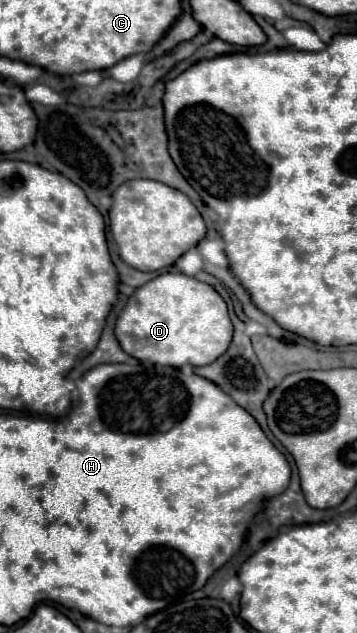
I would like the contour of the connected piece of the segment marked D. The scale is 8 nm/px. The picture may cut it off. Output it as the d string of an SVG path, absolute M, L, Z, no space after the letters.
M163 273L129 297L117 319L115 337L123 351L139 361L171 367L201 367L227 353L233 339L233 323L227 303L211 285L183 273Z

